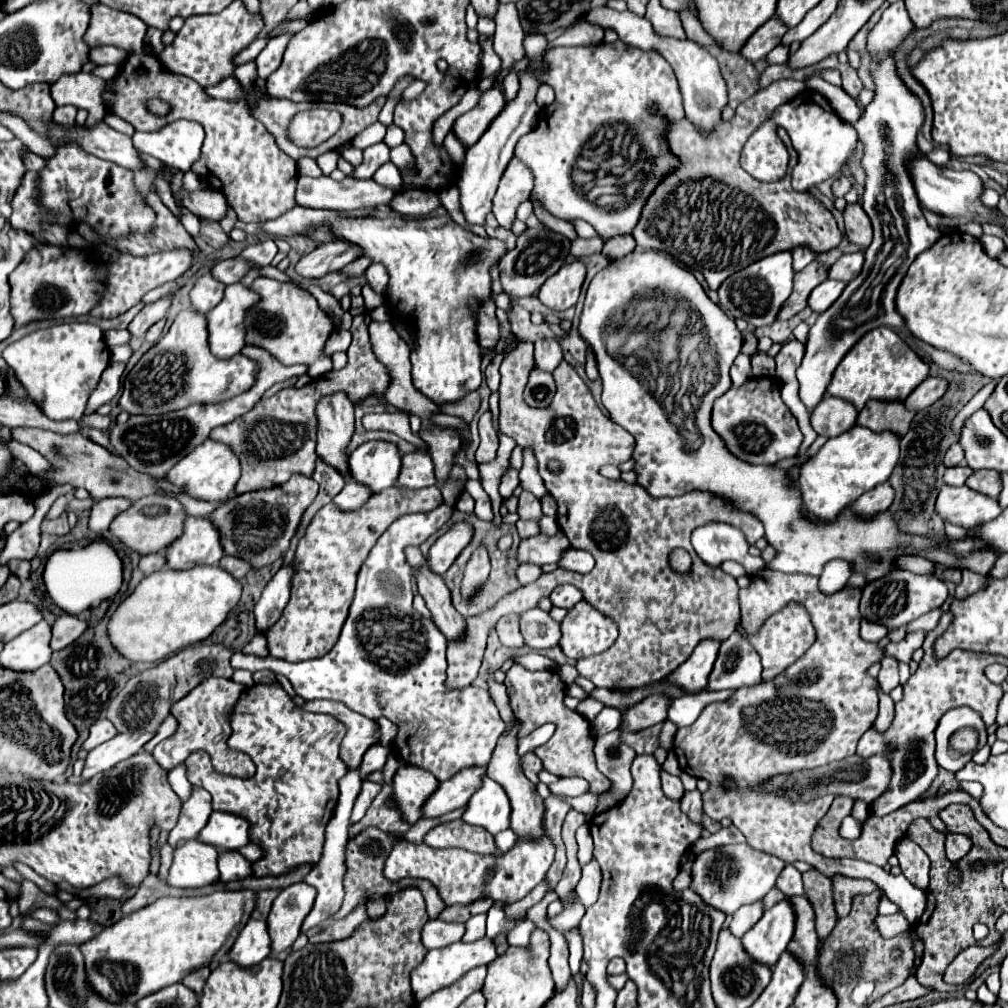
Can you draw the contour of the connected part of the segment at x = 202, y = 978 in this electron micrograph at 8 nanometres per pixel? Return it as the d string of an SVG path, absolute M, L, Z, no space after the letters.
M204 967L204 969L198 969L198 971L190 973L186 979L182 979L182 983L200 997L200 995L202 995L202 989L204 989L204 985L206 985L208 975L210 975L210 969Z

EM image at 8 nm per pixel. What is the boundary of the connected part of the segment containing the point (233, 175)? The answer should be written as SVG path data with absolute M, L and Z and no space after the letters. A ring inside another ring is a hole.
M102 3L92 5L90 15L92 19L84 39L90 47L116 45L130 53L114 81L108 81L104 105L110 113L128 121L136 131L158 131L178 119L200 123L206 131L206 139L202 145L202 157L192 167L192 171L204 181L204 185L218 189L226 197L228 205L236 211L238 219L244 223L270 221L296 205L296 161L278 149L272 133L268 133L264 125L252 117L248 105L242 99L212 99L196 81L162 69L162 63L142 49L148 27L136 15L106 7ZM152 97L168 101L172 105L172 113L166 117L152 115L146 109L146 101Z

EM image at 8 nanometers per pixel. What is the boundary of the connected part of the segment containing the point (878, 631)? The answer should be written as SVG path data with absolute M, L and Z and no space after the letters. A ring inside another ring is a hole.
M862 619L860 637L862 637L864 641L876 641L876 643L878 643L882 637L886 637L886 633L888 633L888 629L886 629L884 625L874 625L872 621Z

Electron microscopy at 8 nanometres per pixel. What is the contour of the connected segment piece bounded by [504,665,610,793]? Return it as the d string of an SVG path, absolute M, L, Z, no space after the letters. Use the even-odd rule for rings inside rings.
M514 665L506 671L506 681L504 685L508 687L510 695L510 705L518 721L522 721L522 729L518 737L530 735L534 729L538 729L544 723L554 723L556 731L554 737L536 747L534 753L542 761L544 769L558 775L558 777L582 777L590 783L592 793L602 793L610 787L610 781L596 769L596 759L594 759L594 739L590 735L590 723L576 711L568 709L564 705L564 691L566 685L562 683L560 675L556 671L526 671L520 665Z

